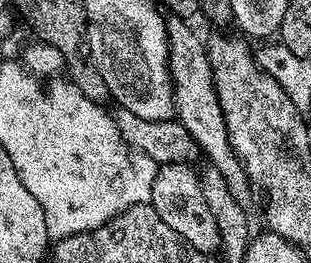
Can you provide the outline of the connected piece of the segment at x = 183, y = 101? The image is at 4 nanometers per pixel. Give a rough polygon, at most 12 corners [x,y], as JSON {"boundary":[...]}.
{"boundary":[[171,17],[176,119],[235,194],[246,171],[226,139],[205,43]]}

